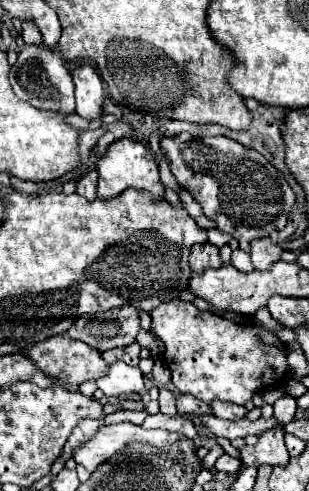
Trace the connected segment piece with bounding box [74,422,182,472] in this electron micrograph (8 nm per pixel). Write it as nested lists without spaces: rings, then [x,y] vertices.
[[[130,422],[112,424],[112,426],[100,428],[90,442],[86,442],[82,448],[78,448],[74,452],[74,460],[76,460],[76,464],[82,464],[90,472],[94,472],[102,462],[112,458],[112,454],[116,454],[118,450],[122,450],[124,446],[128,446],[132,442],[144,442],[144,444],[152,444],[156,448],[164,448],[164,446],[180,442],[180,438],[182,436],[174,434],[174,432],[144,430],[142,426],[130,424]]]

